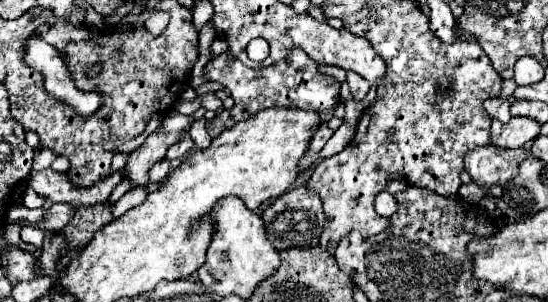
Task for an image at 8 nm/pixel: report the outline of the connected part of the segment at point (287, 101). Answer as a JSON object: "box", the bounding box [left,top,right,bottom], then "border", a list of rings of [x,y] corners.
{"box":[204,50,340,138],"border":[[[292,50],[292,54],[288,54],[288,58],[276,62],[272,66],[264,66],[262,70],[252,70],[252,68],[244,66],[240,60],[232,58],[232,54],[224,52],[204,66],[204,78],[208,82],[218,82],[218,84],[226,86],[234,98],[232,110],[224,110],[206,122],[212,138],[216,134],[220,134],[220,130],[228,128],[230,124],[234,124],[238,120],[248,118],[256,110],[274,108],[274,106],[284,106],[284,108],[294,106],[294,108],[304,108],[304,110],[316,110],[322,114],[324,120],[330,120],[332,110],[340,100],[340,84],[332,76],[318,72],[318,66],[302,50]]]}

